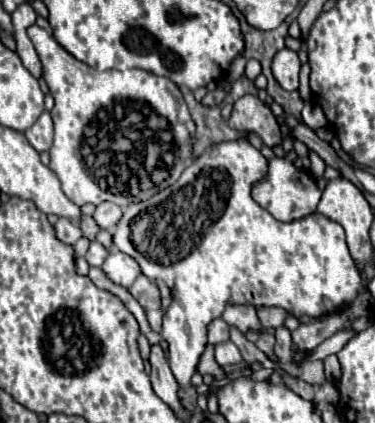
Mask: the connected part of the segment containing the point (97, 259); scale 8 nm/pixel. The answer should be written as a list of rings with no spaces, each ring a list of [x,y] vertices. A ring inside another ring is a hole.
[[[91,241],[91,247],[89,247],[89,251],[87,251],[85,259],[87,259],[87,263],[89,263],[89,265],[99,267],[99,265],[103,265],[103,261],[105,261],[107,253],[109,253],[109,251],[107,251],[107,249],[105,249],[101,243]]]

